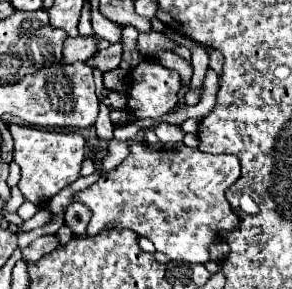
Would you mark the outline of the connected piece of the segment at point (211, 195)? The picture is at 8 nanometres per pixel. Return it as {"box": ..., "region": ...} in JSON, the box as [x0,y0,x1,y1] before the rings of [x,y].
{"box":[73,141,239,263],"region":[[[145,141],[135,143],[127,159],[91,187],[75,193],[73,201],[83,201],[95,213],[88,227],[86,238],[115,225],[117,229],[131,229],[153,241],[157,251],[169,255],[171,259],[183,259],[187,263],[207,263],[209,245],[223,239],[223,233],[235,229],[239,221],[235,219],[229,203],[225,199],[225,189],[229,189],[239,179],[239,159],[235,155],[209,155],[199,149],[189,149],[183,143],[175,145],[149,145]]]}

